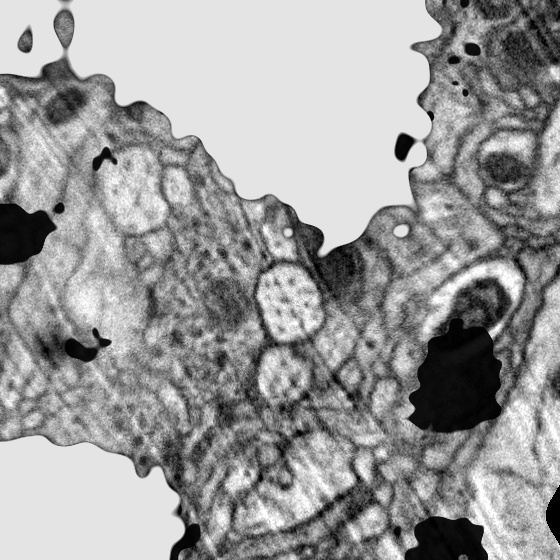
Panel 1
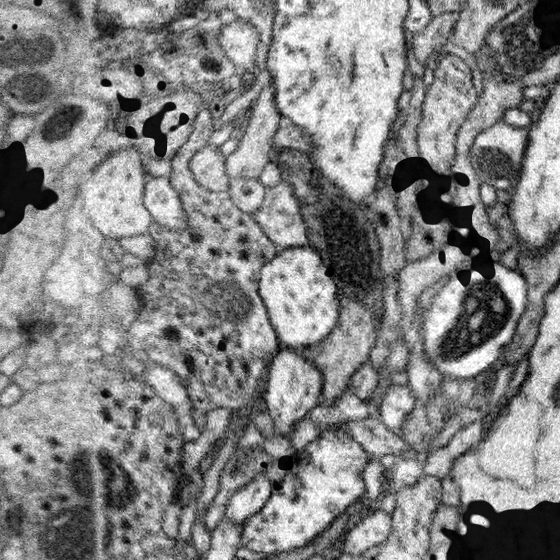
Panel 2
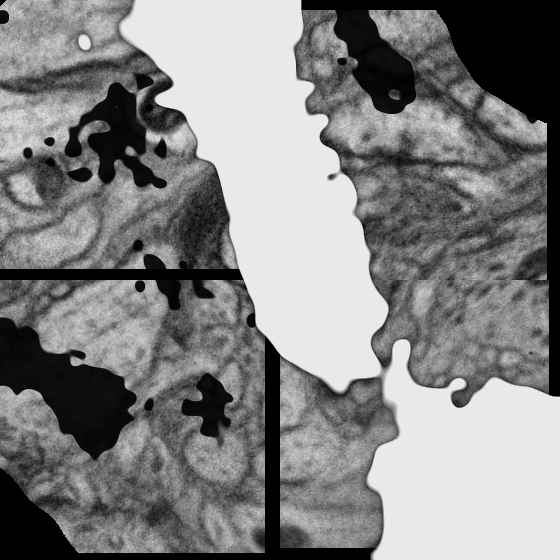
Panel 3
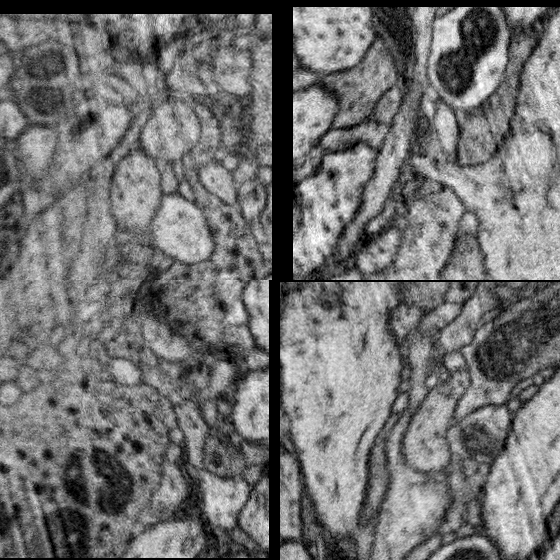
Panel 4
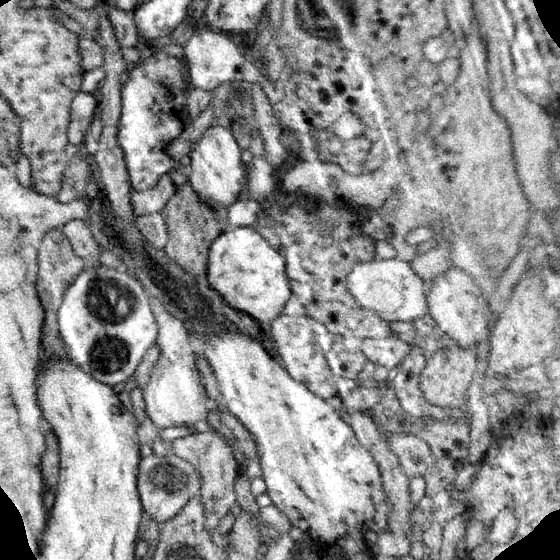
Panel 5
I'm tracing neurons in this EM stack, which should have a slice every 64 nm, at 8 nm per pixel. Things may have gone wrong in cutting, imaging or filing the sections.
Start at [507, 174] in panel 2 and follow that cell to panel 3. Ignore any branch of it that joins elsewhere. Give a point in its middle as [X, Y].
[45, 181]

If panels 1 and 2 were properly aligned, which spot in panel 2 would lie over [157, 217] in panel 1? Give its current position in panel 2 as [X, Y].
[137, 223]

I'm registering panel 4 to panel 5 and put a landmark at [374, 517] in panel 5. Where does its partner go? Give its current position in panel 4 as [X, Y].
[314, 317]

